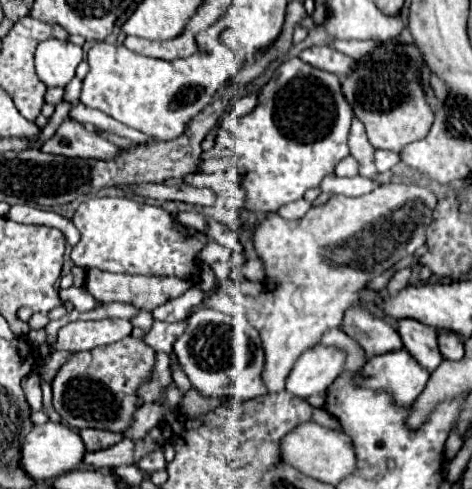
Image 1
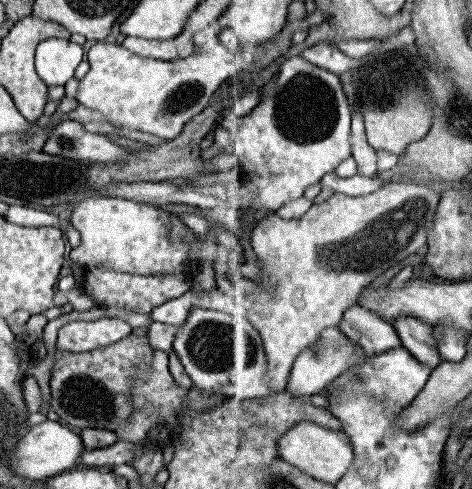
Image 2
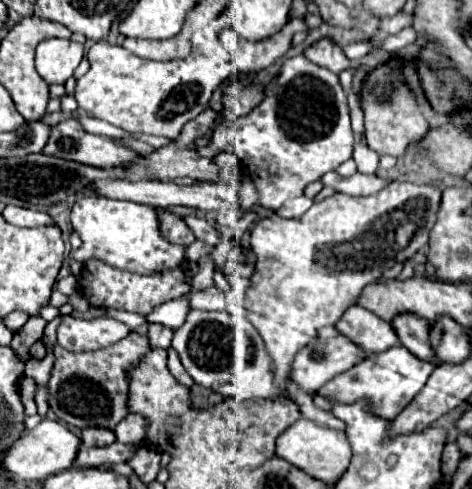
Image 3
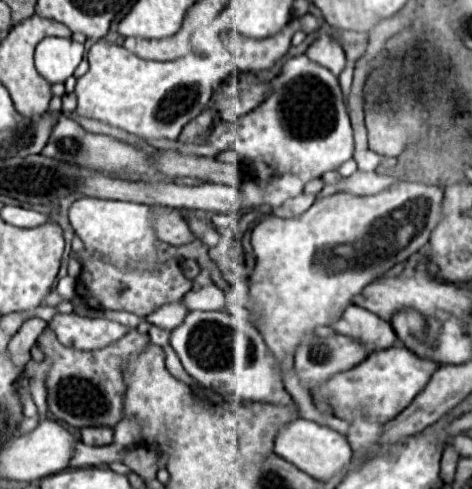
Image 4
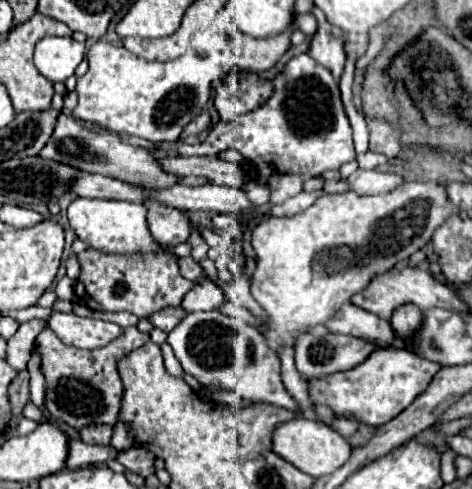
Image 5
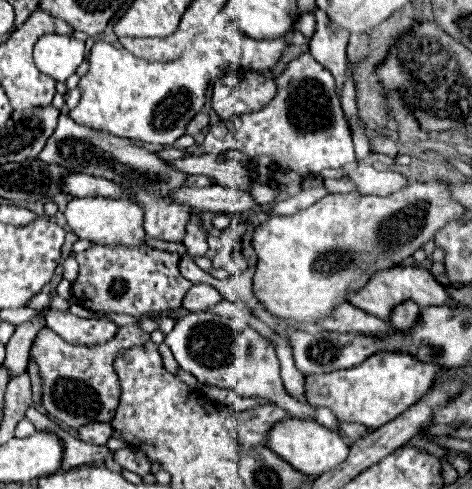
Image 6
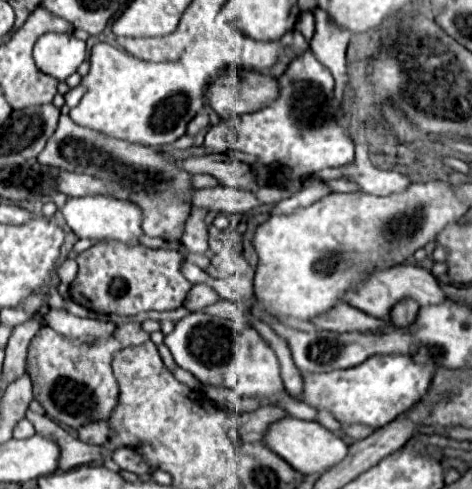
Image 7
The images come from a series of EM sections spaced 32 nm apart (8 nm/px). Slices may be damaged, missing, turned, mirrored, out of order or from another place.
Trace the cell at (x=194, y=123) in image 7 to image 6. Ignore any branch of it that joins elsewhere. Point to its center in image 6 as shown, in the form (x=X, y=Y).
(x=202, y=121)

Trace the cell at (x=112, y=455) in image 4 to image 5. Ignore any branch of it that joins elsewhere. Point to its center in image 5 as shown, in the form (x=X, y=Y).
(x=80, y=454)

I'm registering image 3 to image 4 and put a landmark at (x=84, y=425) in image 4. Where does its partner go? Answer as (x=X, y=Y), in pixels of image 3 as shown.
(x=84, y=425)

